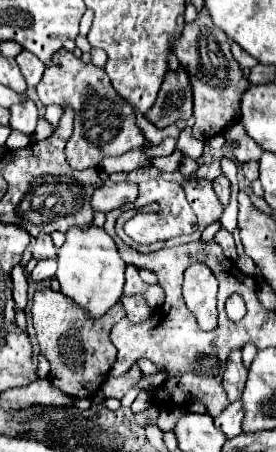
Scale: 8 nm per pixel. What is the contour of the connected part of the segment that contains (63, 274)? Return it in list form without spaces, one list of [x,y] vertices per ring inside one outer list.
[[[88,226],[88,230],[68,230],[66,242],[58,250],[58,270],[56,280],[60,282],[60,290],[72,298],[78,306],[88,310],[92,318],[100,318],[110,306],[114,306],[124,288],[124,270],[126,264],[116,250],[116,242],[106,234],[104,228]]]

